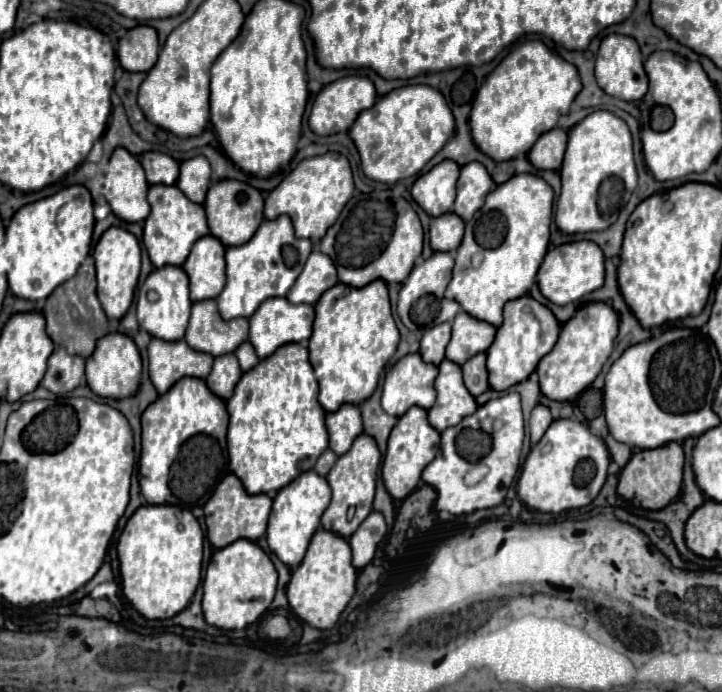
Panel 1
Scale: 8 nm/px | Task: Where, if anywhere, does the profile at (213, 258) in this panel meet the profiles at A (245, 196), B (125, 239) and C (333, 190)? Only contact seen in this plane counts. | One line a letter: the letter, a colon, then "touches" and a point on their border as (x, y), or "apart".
A: touches (218, 239)
B: apart
C: apart

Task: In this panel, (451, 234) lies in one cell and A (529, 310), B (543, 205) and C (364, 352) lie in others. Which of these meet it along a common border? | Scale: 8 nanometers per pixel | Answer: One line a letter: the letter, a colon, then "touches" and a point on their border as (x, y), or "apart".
A: apart
B: touches (462, 239)
C: apart

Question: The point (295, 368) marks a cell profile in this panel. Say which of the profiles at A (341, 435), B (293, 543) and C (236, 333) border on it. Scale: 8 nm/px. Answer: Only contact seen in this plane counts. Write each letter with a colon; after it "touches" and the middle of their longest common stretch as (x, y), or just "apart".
A: touches (327, 430)
B: touches (291, 481)
C: apart

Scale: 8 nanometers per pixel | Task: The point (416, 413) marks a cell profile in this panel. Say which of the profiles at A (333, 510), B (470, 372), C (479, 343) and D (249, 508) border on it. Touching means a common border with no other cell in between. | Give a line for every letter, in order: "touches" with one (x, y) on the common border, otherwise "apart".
A: touches (380, 464)
B: apart
C: apart
D: apart

